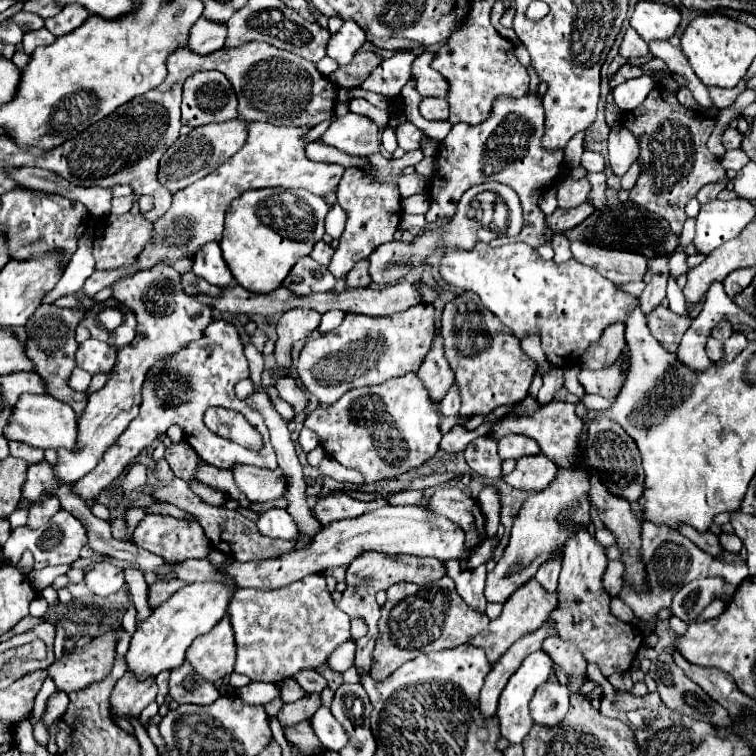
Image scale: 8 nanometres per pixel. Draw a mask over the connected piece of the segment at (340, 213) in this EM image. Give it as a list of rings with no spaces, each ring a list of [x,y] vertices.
[[[338,203],[331,207],[331,211],[325,217],[325,233],[333,239],[339,239],[345,228],[345,211]]]

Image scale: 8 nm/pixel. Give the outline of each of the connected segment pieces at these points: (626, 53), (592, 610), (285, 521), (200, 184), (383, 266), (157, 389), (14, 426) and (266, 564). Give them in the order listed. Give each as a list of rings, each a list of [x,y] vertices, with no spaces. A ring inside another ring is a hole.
[[[627,29],[621,49],[619,49],[621,57],[647,57],[649,55],[649,45],[639,37],[639,33],[635,33],[635,29]]]
[[[579,527],[567,537],[565,551],[563,551],[563,569],[559,575],[559,605],[549,615],[555,623],[557,635],[563,641],[573,643],[589,663],[597,663],[605,677],[613,673],[629,671],[637,649],[643,645],[643,635],[637,627],[619,621],[611,615],[609,603],[611,597],[603,587],[603,575],[607,569],[607,555],[605,547],[591,535],[587,527]],[[639,633],[639,635],[637,635]]]
[[[271,507],[269,511],[259,515],[257,527],[263,535],[267,537],[279,537],[279,539],[297,539],[297,529],[295,523],[291,521],[289,513],[279,509],[279,507]]]
[[[251,121],[247,123],[247,141],[245,145],[219,169],[203,177],[201,181],[195,181],[187,189],[181,189],[173,195],[171,209],[157,219],[155,225],[155,245],[151,249],[143,249],[143,257],[139,259],[139,265],[113,269],[111,273],[95,271],[83,285],[83,293],[87,297],[93,297],[97,291],[111,285],[111,281],[117,281],[117,277],[123,277],[123,273],[131,273],[131,269],[145,269],[147,265],[155,265],[155,261],[171,261],[175,269],[181,273],[191,271],[191,255],[195,249],[205,245],[207,241],[221,241],[223,233],[223,217],[229,209],[229,203],[239,197],[239,193],[253,189],[253,187],[285,187],[285,189],[307,189],[313,195],[325,197],[331,191],[337,193],[339,181],[345,173],[345,167],[335,163],[315,163],[305,157],[305,143],[301,137],[307,129],[297,127],[277,127],[271,123],[259,123]]]
[[[483,183],[483,185],[475,185],[469,191],[465,191],[465,195],[461,197],[455,215],[441,227],[437,229],[429,229],[421,235],[417,235],[411,243],[403,243],[403,241],[391,241],[391,243],[383,243],[379,245],[367,259],[369,259],[369,275],[371,281],[375,285],[391,285],[397,283],[401,279],[401,275],[405,273],[405,265],[423,265],[427,257],[435,255],[437,251],[447,249],[461,249],[461,251],[469,251],[475,247],[475,243],[483,241],[489,243],[491,239],[499,237],[499,235],[517,235],[523,227],[523,217],[521,217],[521,205],[519,205],[519,197],[517,193],[503,185],[503,183]],[[503,203],[507,213],[507,219],[503,223],[495,221],[495,205]]]
[[[213,321],[207,327],[207,333],[203,335],[203,339],[183,349],[183,353],[163,361],[163,365],[155,365],[155,369],[151,369],[151,377],[147,377],[147,385],[143,385],[143,405],[141,405],[139,417],[135,417],[129,423],[129,427],[121,433],[119,441],[105,453],[103,461],[99,461],[99,465],[87,477],[83,477],[83,481],[75,483],[73,491],[81,499],[97,497],[103,489],[107,489],[119,477],[119,473],[125,469],[125,465],[133,457],[137,457],[145,447],[149,447],[159,435],[163,435],[175,423],[183,427],[187,441],[191,443],[191,447],[195,447],[199,457],[215,467],[229,469],[235,463],[247,463],[247,465],[257,465],[265,469],[277,469],[275,449],[269,441],[269,433],[263,423],[263,417],[259,417],[259,413],[255,413],[255,409],[251,409],[245,401],[237,399],[233,391],[235,383],[245,377],[249,377],[249,363],[245,359],[243,341],[239,337],[237,327],[229,321]],[[213,405],[241,413],[255,429],[259,429],[265,441],[265,453],[251,453],[249,449],[239,447],[227,439],[213,439],[213,433],[207,431],[203,423],[205,409]],[[205,433],[211,437],[211,443],[209,439],[205,441],[211,447],[203,447]]]
[[[23,395],[19,399],[19,405],[15,405],[15,413],[5,429],[5,437],[39,449],[67,449],[71,453],[79,451],[77,415],[69,405],[51,395]]]
[[[385,505],[377,511],[369,511],[361,517],[335,521],[331,525],[323,527],[323,533],[315,537],[305,549],[291,551],[285,557],[279,557],[275,561],[253,561],[253,563],[237,563],[233,561],[227,567],[227,573],[235,577],[235,583],[239,587],[251,587],[261,591],[273,591],[287,587],[307,575],[325,571],[329,567],[341,567],[347,565],[353,557],[357,557],[363,551],[379,551],[387,555],[417,555],[417,557],[435,557],[439,561],[461,561],[465,559],[467,547],[465,547],[465,535],[463,529],[457,527],[453,521],[449,521],[443,515],[433,513],[427,505]]]

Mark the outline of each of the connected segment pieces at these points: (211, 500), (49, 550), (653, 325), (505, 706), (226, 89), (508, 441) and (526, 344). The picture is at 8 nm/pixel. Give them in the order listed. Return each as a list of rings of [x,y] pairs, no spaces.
[[[195,479],[189,481],[189,487],[191,487],[193,493],[197,493],[199,497],[203,497],[203,501],[209,503],[209,505],[223,505],[227,501],[227,495],[223,491],[215,491],[215,489],[211,489],[211,487],[195,481]]]
[[[61,509],[49,519],[47,525],[43,525],[39,529],[31,529],[27,525],[13,529],[1,551],[3,551],[5,561],[9,561],[11,565],[17,565],[23,551],[31,551],[33,557],[35,557],[35,569],[43,569],[47,565],[69,565],[69,563],[77,561],[83,545],[87,545],[85,527],[81,525],[79,519],[75,519],[71,513]]]
[[[663,305],[659,309],[655,309],[655,313],[651,313],[651,317],[647,319],[651,335],[669,351],[675,353],[679,347],[679,341],[687,329],[687,325],[691,325],[691,319],[683,319],[677,317],[675,313],[671,313],[669,309],[665,309]]]
[[[535,651],[531,653],[523,663],[521,667],[513,673],[513,677],[509,679],[507,687],[503,689],[501,693],[501,699],[499,699],[499,709],[497,709],[497,715],[499,715],[499,721],[501,721],[501,735],[507,737],[511,743],[521,743],[525,739],[525,735],[531,731],[533,727],[533,721],[531,721],[531,715],[529,715],[529,701],[533,699],[533,693],[539,685],[547,683],[549,675],[553,673],[553,659],[543,651]]]
[[[201,71],[185,81],[181,111],[189,127],[231,121],[237,117],[237,97],[221,71]]]
[[[511,435],[499,439],[499,457],[501,459],[519,459],[525,455],[539,455],[539,445],[531,441],[531,437]]]
[[[531,333],[531,337],[525,337],[525,339],[521,341],[521,347],[523,347],[523,351],[539,365],[541,373],[545,374],[552,369],[553,366],[547,361],[547,357],[545,357],[545,353],[543,353],[543,349],[541,349],[539,335],[537,335],[537,333]]]

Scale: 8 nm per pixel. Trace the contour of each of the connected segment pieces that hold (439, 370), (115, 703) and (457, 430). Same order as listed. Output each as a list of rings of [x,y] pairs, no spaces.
[[[441,329],[435,331],[435,339],[431,349],[427,351],[417,375],[423,379],[423,385],[427,387],[429,396],[436,404],[440,403],[447,391],[455,381],[455,375],[451,365],[447,363],[445,351],[443,351],[443,335]]]
[[[127,671],[113,687],[111,715],[113,717],[139,717],[141,711],[155,701],[157,683],[155,677],[139,681],[133,671]]]
[[[495,419],[495,421],[485,421],[481,427],[477,427],[475,431],[465,431],[461,425],[457,425],[457,427],[453,427],[449,433],[445,433],[443,435],[443,439],[441,439],[441,445],[439,445],[439,449],[443,449],[445,453],[459,453],[459,451],[463,451],[473,439],[477,439],[479,435],[485,435],[485,433],[489,433],[491,431],[491,427],[495,425],[495,423],[499,423],[501,419]]]

